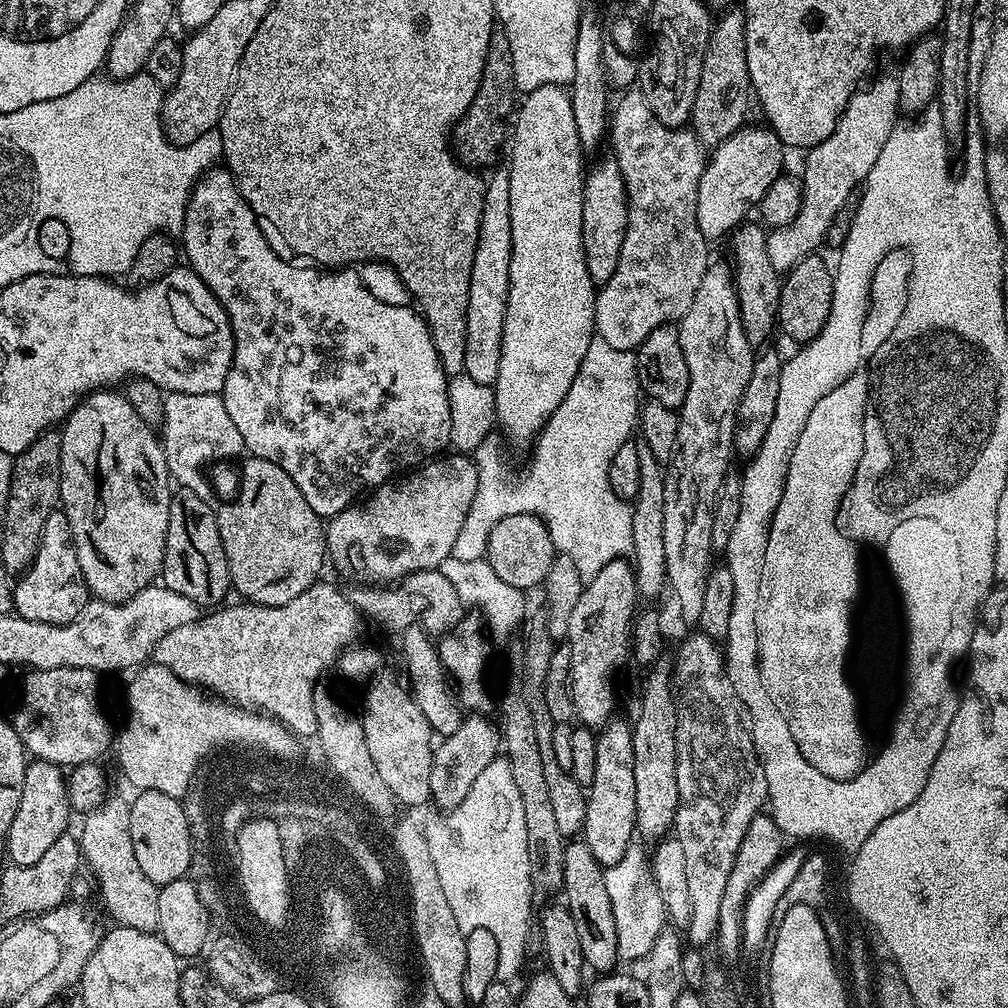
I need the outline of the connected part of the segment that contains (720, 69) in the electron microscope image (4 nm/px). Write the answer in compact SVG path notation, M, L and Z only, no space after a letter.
M732 6L715 21L706 42L698 90L692 107L691 127L705 149L711 150L726 142L730 134L745 127L748 116L748 96L753 95L752 79L746 66L746 18L744 9Z

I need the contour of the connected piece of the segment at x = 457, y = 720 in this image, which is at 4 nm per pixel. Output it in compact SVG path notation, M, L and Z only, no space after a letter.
M412 625L401 631L402 656L408 670L408 685L412 700L425 714L435 735L446 737L454 734L461 726L464 710L451 684L448 671L439 656L437 643L426 634L423 625Z

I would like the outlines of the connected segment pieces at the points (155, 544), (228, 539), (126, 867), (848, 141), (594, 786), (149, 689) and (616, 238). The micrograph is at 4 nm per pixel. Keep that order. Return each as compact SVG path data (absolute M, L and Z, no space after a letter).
M120 390L87 393L63 421L59 434L64 442L60 463L60 504L66 518L70 518L70 530L74 530L78 566L82 566L84 581L95 599L123 604L149 587L155 581L152 579L161 575L164 566L173 489L168 488L170 477L161 437L153 425L138 418L138 410L130 406Z
M249 455L247 459L244 469L240 472L240 493L237 494L236 500L215 509L218 534L222 538L222 546L226 550L228 578L231 587L235 591L237 588L244 595L241 597L247 603L261 604L262 606L286 606L286 602L298 598L298 594L302 594L302 590L306 590L310 585L317 583L321 579L320 571L324 568L324 560L326 561L326 524L322 517L314 514L314 510L310 510L310 502L306 502L306 498L302 498L302 490L298 490L298 486L294 486L294 478L290 478L290 474L286 474L286 470L282 470L282 466L278 466L266 458L258 458L253 455Z
M113 795L83 817L84 829L78 832L80 850L86 861L86 868L96 875L104 908L122 928L133 928L143 932L156 932L158 922L158 894L160 888L138 867L134 858L134 842L130 842L129 801Z
M895 75L880 76L869 88L863 88L852 93L830 136L821 144L807 149L798 214L786 226L771 229L766 238L766 254L770 254L770 262L774 262L776 272L787 274L797 262L813 255L819 249L816 247L824 244L826 230L830 230L834 214L838 214L842 202L846 202L846 198L863 185L870 170L874 170L874 162L878 162L878 154L882 154L886 138L890 138L897 126L899 79Z
M613 718L596 737L598 755L594 762L594 782L587 785L586 818L582 838L590 846L590 854L598 858L604 869L619 862L634 842L636 831L636 787L634 786L634 738L629 721Z
M148 662L145 663L133 676L136 677L134 677L128 684L128 721L125 722L124 729L122 729L121 732L119 729L118 732L118 748L120 744L120 768L124 771L125 778L133 784L133 789L143 790L146 788L153 788L162 794L170 794L177 798L184 798L192 782L189 772L192 772L193 765L195 765L196 761L200 760L200 757L204 756L205 753L209 753L216 749L227 749L229 746L233 749L246 749L251 743L268 745L268 748L272 748L273 752L279 753L289 753L290 750L293 749L292 739L286 734L284 726L276 719L273 719L271 716L259 710L249 710L229 701L213 698L211 695L205 694L201 689L191 684L186 684L182 678L178 678L173 672L166 670L166 666L162 666L155 662Z
M607 159L587 169L582 202L582 250L586 254L586 270L590 270L590 278L597 286L610 282L622 254L622 238L628 225L628 195L624 179L616 159Z

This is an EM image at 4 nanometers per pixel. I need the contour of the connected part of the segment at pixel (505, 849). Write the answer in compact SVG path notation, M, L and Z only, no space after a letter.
M498 758L474 778L470 794L462 798L457 808L451 809L441 820L432 820L423 825L424 837L430 846L430 858L434 858L434 870L438 870L438 882L442 882L442 894L454 910L454 918L465 934L487 934L498 942L498 966L507 969L508 964L524 956L528 944L528 923L533 923L534 903L532 900L531 860L527 846L525 811L522 808L522 795L513 779L510 762Z

